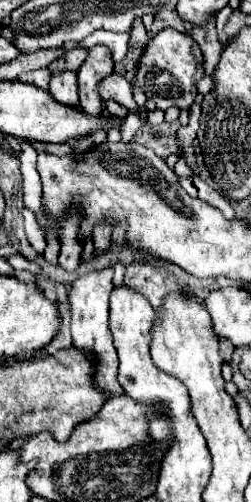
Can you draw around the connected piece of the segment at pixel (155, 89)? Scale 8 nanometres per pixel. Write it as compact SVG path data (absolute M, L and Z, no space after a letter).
M165 28L149 40L145 52L141 54L133 86L139 86L145 92L145 96L155 102L159 110L167 110L171 106L187 110L197 96L197 82L203 76L201 64L203 64L203 54L195 44L195 40L183 32Z

